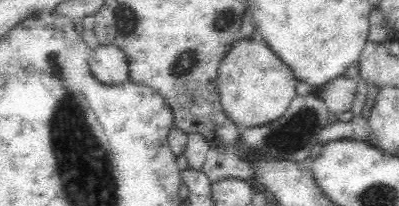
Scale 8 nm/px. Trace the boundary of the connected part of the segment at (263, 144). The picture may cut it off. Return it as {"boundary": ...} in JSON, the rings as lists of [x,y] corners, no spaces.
{"boundary":[[[296,94],[291,100],[287,111],[279,119],[255,127],[240,129],[240,134],[234,142],[213,144],[205,156],[202,170],[208,175],[211,182],[222,177],[237,177],[250,180],[257,173],[255,160],[272,159],[273,161],[307,161],[309,152],[317,145],[317,138],[321,128],[327,124],[330,111],[325,102],[312,94],[301,96]]]}

